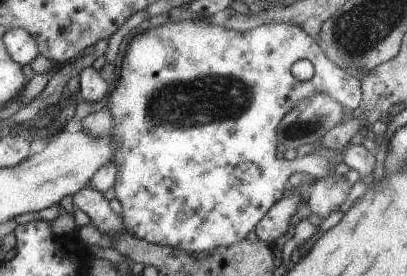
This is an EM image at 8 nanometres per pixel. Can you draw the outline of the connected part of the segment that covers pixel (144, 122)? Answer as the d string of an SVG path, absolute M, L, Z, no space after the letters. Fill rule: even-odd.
M180 20L175 22L166 22L158 27L144 30L137 33L129 41L125 48L125 54L120 65L120 76L113 84L108 93L108 102L106 108L112 115L113 123L110 135L114 143L114 152L112 161L116 165L116 178L113 186L115 198L121 204L121 211L124 231L142 239L145 242L177 248L190 254L197 254L199 251L212 251L216 247L227 247L232 243L237 243L245 238L256 223L267 213L267 210L282 196L287 187L289 175L294 172L305 172L315 179L323 178L328 171L335 165L330 163L329 159L319 157L310 153L301 158L295 157L292 160L285 158L277 159L276 127L279 120L293 107L300 99L310 98L314 93L323 92L328 98L338 101L349 111L356 112L359 109L361 99L360 81L352 75L349 75L344 69L328 60L320 48L320 45L309 35L305 34L299 26L293 26L285 23L263 23L255 28L238 32L233 29L225 29L219 24L208 22L207 20ZM307 59L313 65L313 75L306 82L297 80L289 68L295 61Z

